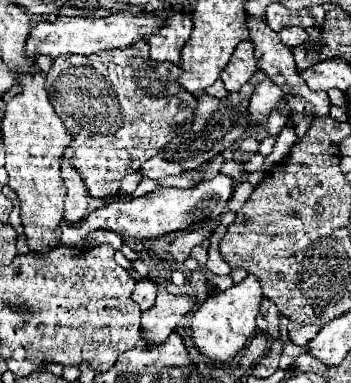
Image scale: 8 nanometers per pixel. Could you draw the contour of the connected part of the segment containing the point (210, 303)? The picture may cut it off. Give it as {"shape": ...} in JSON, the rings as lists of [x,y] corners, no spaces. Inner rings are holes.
{"shape":[[[254,275],[244,277],[240,283],[234,283],[226,291],[218,291],[210,295],[192,317],[192,339],[194,345],[210,357],[212,361],[206,363],[228,363],[242,347],[244,343],[254,335],[256,329],[256,315],[262,301],[262,289],[260,281]]]}

